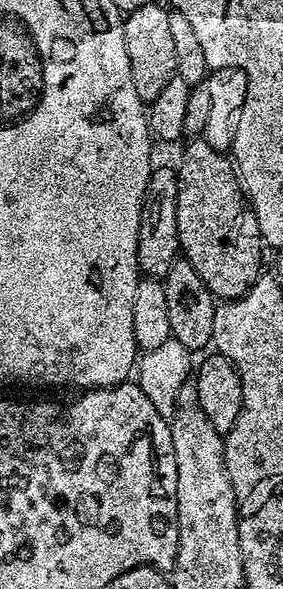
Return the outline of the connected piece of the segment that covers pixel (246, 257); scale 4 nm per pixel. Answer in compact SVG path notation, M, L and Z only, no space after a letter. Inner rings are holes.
M191 138L186 141L187 149L183 152L183 157L177 163L177 171L179 173L179 185L177 186L177 234L179 235L179 251L182 259L189 262L189 266L193 266L193 270L197 270L197 274L201 274L201 282L205 282L205 286L211 291L212 296L218 298L220 301L226 302L235 300L238 296L244 296L253 286L253 282L259 279L263 268L263 251L265 245L263 243L263 235L257 226L257 218L255 211L251 209L251 205L247 202L247 197L243 190L243 185L239 182L238 171L230 159L227 160L204 138Z

